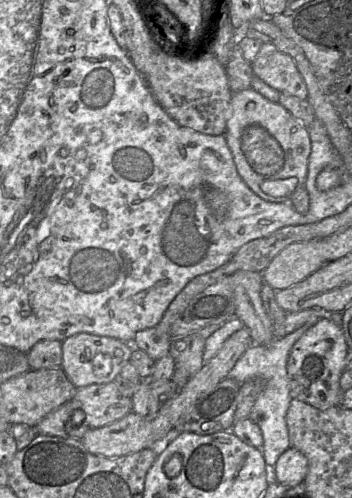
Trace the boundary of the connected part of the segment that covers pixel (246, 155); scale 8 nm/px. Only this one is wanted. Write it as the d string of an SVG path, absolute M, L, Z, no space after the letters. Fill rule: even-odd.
M248 88L236 93L232 94L230 107L229 107L229 116L226 122L226 128L224 132L224 136L227 141L227 145L232 153L233 161L235 163L237 172L239 176L242 178L244 183L261 199L272 202L272 203L281 203L286 202L288 204L292 204L290 198L294 194L294 192L301 187L305 187L305 182L307 179L307 168L308 168L308 159L311 153L311 141L309 137L308 129L295 117L289 113L284 107L282 107L279 103L274 103L258 92L254 91L252 88Z

